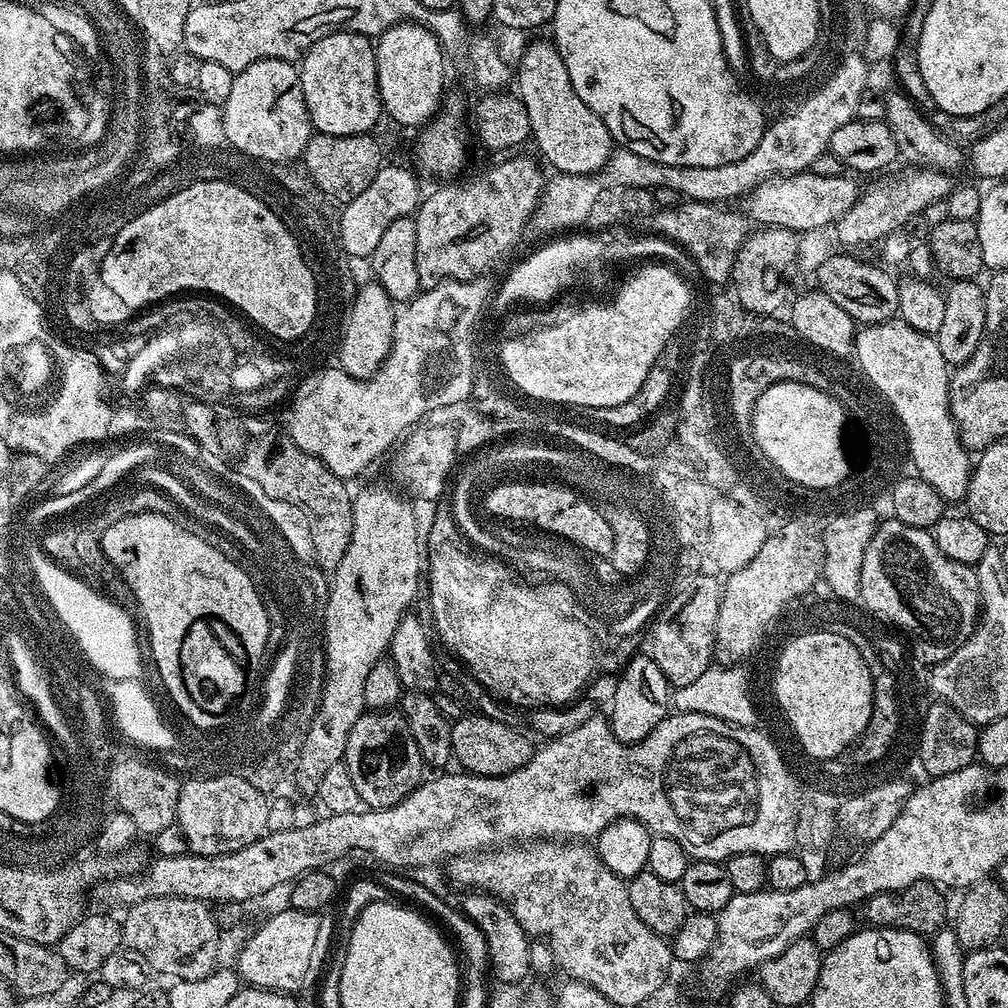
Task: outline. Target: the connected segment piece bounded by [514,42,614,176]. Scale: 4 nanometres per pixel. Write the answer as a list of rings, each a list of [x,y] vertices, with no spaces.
[[[555,43],[532,44],[521,54],[520,65],[514,68],[514,88],[526,106],[526,114],[530,114],[531,139],[534,144],[536,140],[537,150],[556,167],[557,173],[589,176],[608,163],[614,151],[610,130],[606,130],[606,122],[578,98],[578,90],[574,90],[570,82],[566,62]]]

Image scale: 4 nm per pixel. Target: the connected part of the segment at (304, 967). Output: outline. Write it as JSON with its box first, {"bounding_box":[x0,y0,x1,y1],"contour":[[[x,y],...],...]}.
{"bounding_box":[235,907,330,994],"contour":[[[285,907],[285,912],[276,912],[248,941],[237,958],[235,967],[245,985],[268,988],[271,992],[300,994],[307,984],[315,985],[322,968],[322,958],[327,957],[330,947],[330,932],[324,929],[320,912],[303,912]]]}

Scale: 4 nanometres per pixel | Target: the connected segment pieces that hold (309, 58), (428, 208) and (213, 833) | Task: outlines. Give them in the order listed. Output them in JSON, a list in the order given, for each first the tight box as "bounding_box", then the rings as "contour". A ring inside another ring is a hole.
[{"bounding_box":[298,32,382,136],"contour":[[[335,32],[310,46],[298,64],[308,119],[319,134],[363,136],[382,120],[373,41],[353,32]]]},{"bounding_box":[414,154,546,289],"contour":[[[512,154],[504,160],[501,164],[496,164],[489,170],[485,176],[480,176],[477,180],[468,180],[465,184],[456,184],[460,182],[450,182],[446,188],[440,188],[437,192],[432,192],[423,197],[420,202],[419,208],[414,213],[416,222],[416,257],[418,258],[418,278],[420,279],[421,289],[433,288],[435,284],[442,284],[446,280],[478,280],[487,277],[488,271],[511,250],[512,244],[516,244],[520,240],[520,235],[526,232],[529,227],[534,210],[540,201],[540,195],[544,192],[546,183],[546,176],[540,173],[540,168],[528,156],[516,156],[520,154]]]},{"bounding_box":[176,775,269,855],"contour":[[[227,775],[188,779],[180,785],[176,823],[186,838],[188,852],[191,855],[230,854],[234,850],[242,850],[242,846],[250,846],[250,842],[268,832],[266,810],[269,797],[259,792],[249,782],[243,781],[240,777]]]}]

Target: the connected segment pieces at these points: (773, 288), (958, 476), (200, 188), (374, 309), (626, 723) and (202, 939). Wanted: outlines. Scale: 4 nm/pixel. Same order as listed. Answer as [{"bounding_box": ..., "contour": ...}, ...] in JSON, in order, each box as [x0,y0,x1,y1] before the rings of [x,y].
[{"bounding_box":[730,227,799,316],"contour":[[[757,227],[744,237],[738,250],[738,258],[734,262],[734,270],[730,281],[731,287],[736,287],[734,299],[747,313],[759,316],[772,316],[780,304],[780,283],[784,275],[793,270],[799,258],[799,238],[797,233],[789,228]]]},{"bounding_box":[854,318,973,502],"contour":[[[899,318],[883,320],[880,324],[869,324],[857,331],[854,341],[854,357],[864,379],[883,397],[894,410],[899,410],[905,424],[908,424],[910,436],[906,440],[908,456],[912,459],[915,475],[921,476],[946,502],[963,501],[968,495],[968,479],[972,477],[973,461],[968,461],[969,449],[960,441],[960,433],[956,431],[956,423],[950,414],[948,401],[948,382],[950,366],[942,358],[942,350],[938,350],[935,336],[927,336],[924,332],[914,330],[906,321]]]},{"bounding_box":[98,178,316,342],"contour":[[[228,178],[195,180],[192,184],[178,190],[178,194],[174,194],[165,203],[155,204],[149,211],[139,213],[135,219],[125,222],[112,241],[105,260],[101,263],[98,278],[111,288],[116,288],[116,292],[120,292],[120,296],[124,296],[124,300],[128,300],[128,304],[140,302],[142,298],[153,297],[154,294],[162,293],[165,290],[172,292],[175,288],[212,288],[216,292],[224,292],[224,296],[228,296],[228,300],[236,300],[236,307],[240,307],[241,310],[251,315],[257,315],[262,322],[266,322],[267,327],[272,328],[272,332],[280,332],[280,342],[290,342],[290,340],[298,339],[299,336],[300,339],[307,337],[316,322],[316,279],[312,277],[312,271],[308,268],[308,261],[304,259],[296,237],[278,219],[274,210],[270,210],[254,194],[250,194],[245,188],[239,188]]]},{"bounding_box":[339,282,397,380],"contour":[[[375,282],[361,283],[357,287],[356,297],[352,299],[352,309],[348,312],[348,320],[340,334],[339,368],[359,380],[370,379],[390,354],[397,315],[397,305],[390,298],[390,294],[386,294],[386,290],[382,290],[380,284]]]},{"bounding_box":[610,654,670,744],"contour":[[[637,654],[624,665],[619,673],[620,681],[616,684],[616,689],[612,692],[612,716],[610,715],[610,723],[612,725],[612,733],[618,742],[623,744],[636,744],[640,740],[644,740],[651,732],[663,722],[665,716],[670,712],[670,685],[666,674],[662,674],[662,670],[658,670],[658,662],[652,660],[651,655]]]},{"bounding_box":[122,896,222,980],"contour":[[[181,896],[150,898],[131,905],[122,919],[122,940],[127,947],[137,951],[145,959],[147,967],[154,973],[165,972],[176,980],[197,980],[217,971],[216,959],[220,956],[222,930],[216,924],[213,909],[203,900],[191,900]]]}]

